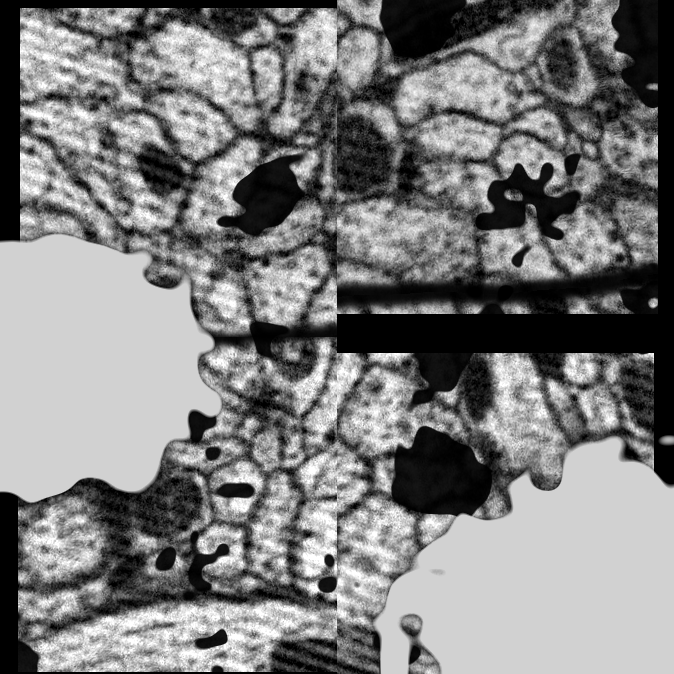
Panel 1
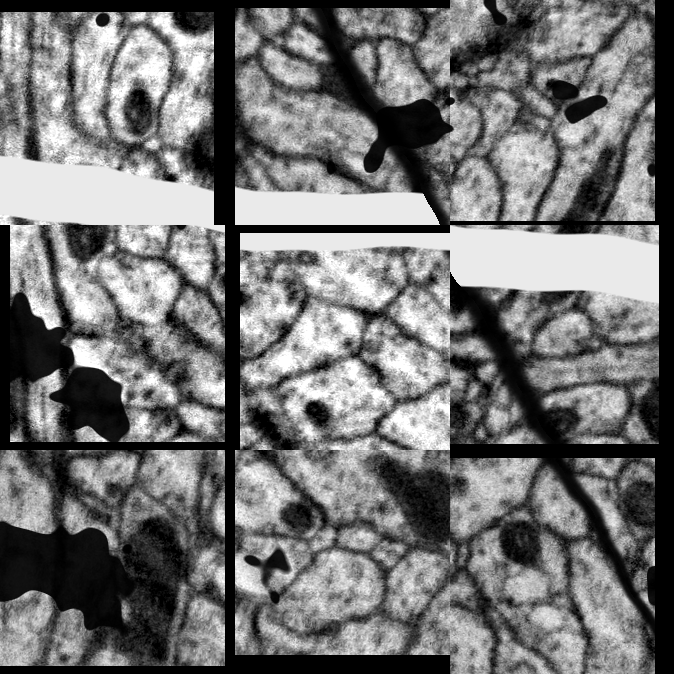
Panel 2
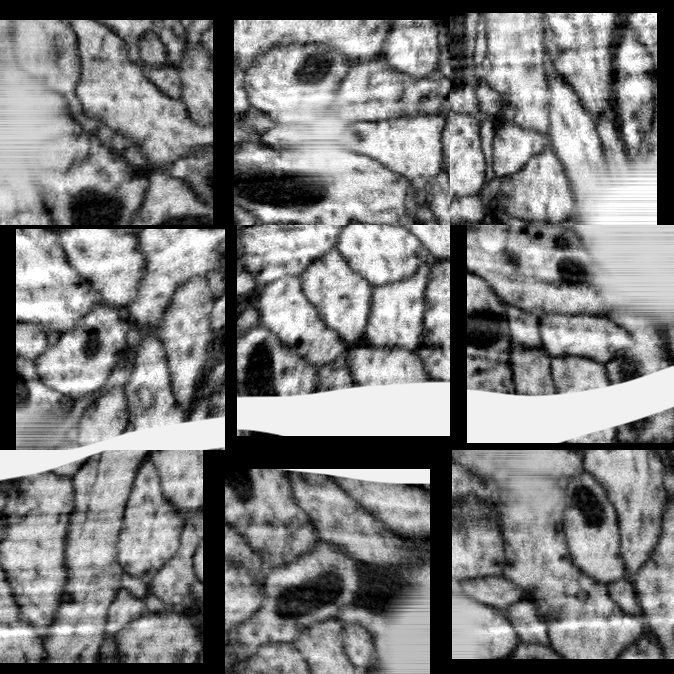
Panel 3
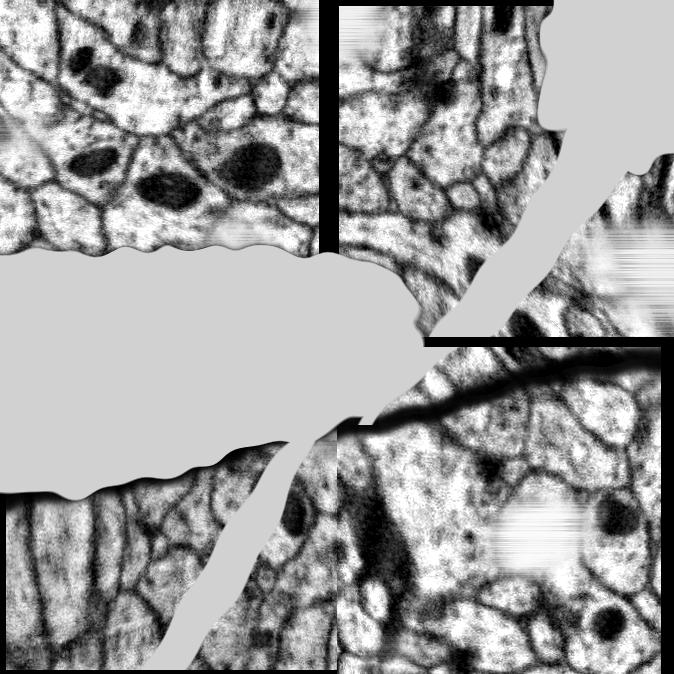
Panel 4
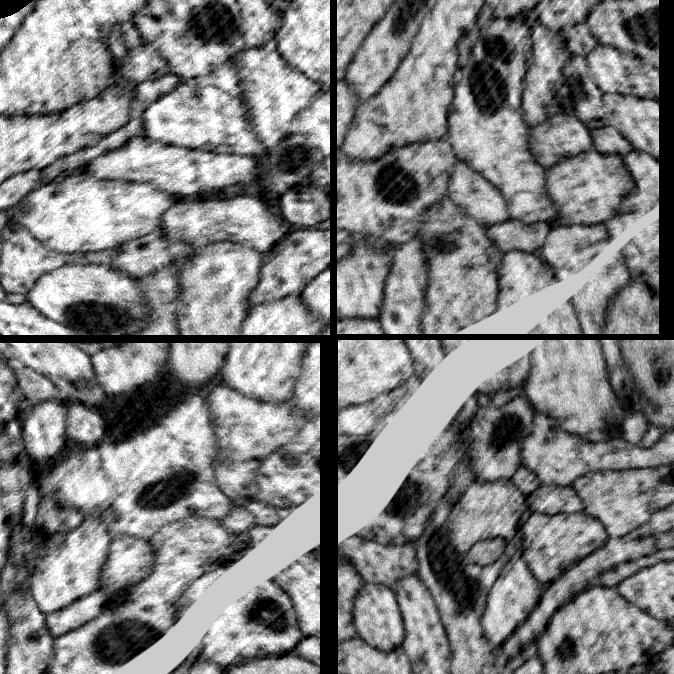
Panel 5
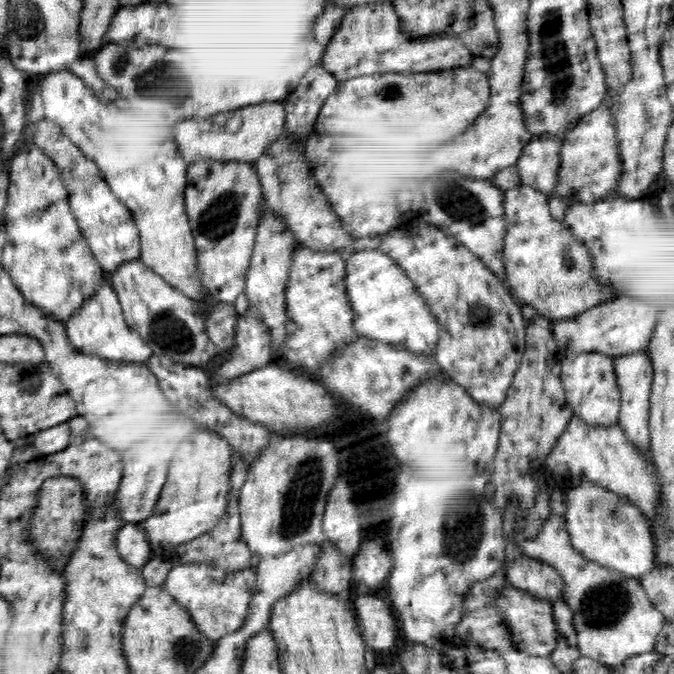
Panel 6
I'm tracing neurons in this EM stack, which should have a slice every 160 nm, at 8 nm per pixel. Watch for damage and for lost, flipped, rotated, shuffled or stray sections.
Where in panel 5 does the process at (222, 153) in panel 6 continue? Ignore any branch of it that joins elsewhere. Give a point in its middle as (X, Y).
(468, 191)

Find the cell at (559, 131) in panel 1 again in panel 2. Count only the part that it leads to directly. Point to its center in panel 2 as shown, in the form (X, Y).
(501, 108)

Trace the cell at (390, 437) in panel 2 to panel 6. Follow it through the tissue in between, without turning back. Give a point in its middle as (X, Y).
(318, 321)

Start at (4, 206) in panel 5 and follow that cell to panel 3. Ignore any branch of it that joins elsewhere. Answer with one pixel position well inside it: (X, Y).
(125, 610)

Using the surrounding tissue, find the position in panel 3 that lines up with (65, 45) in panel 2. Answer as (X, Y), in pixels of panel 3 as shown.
(672, 549)

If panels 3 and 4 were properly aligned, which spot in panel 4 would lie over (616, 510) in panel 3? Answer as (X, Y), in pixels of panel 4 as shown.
(641, 518)

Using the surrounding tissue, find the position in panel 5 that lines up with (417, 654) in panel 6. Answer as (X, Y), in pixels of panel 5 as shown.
(24, 496)

